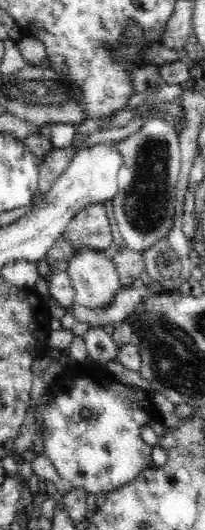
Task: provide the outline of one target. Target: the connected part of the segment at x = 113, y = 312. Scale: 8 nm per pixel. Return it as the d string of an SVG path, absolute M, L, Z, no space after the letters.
M151 282L149 286L122 287L117 291L113 303L97 309L87 309L77 302L72 307L75 322L87 323L91 329L96 329L105 324L117 324L128 317L139 300L152 297L163 292L160 283Z

